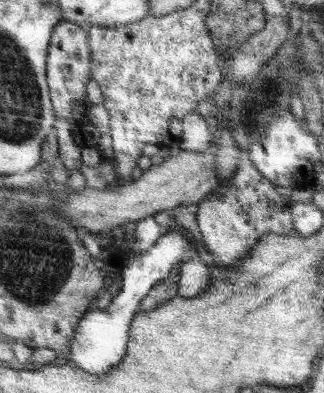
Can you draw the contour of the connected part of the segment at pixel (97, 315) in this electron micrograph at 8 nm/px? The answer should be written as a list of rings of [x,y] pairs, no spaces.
[[[163,231],[157,242],[151,248],[143,251],[118,271],[118,280],[121,290],[113,297],[109,306],[90,310],[77,325],[77,334],[70,341],[68,362],[77,365],[89,374],[109,372],[119,365],[127,354],[128,332],[134,316],[139,312],[138,306],[149,294],[153,287],[182,263],[198,255],[195,246],[179,232]]]

